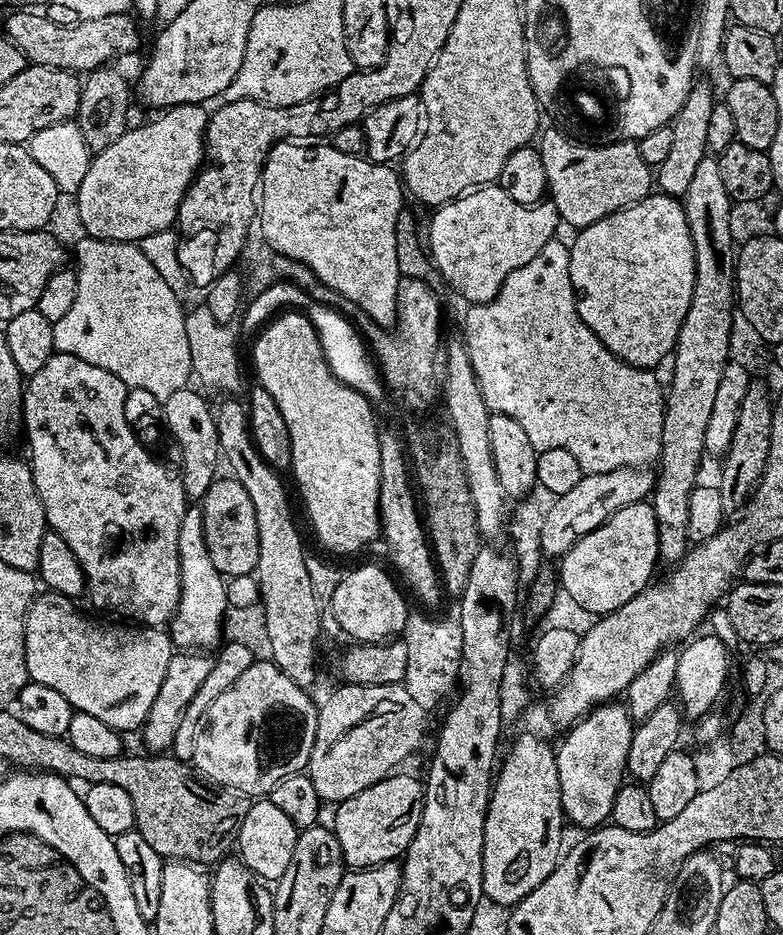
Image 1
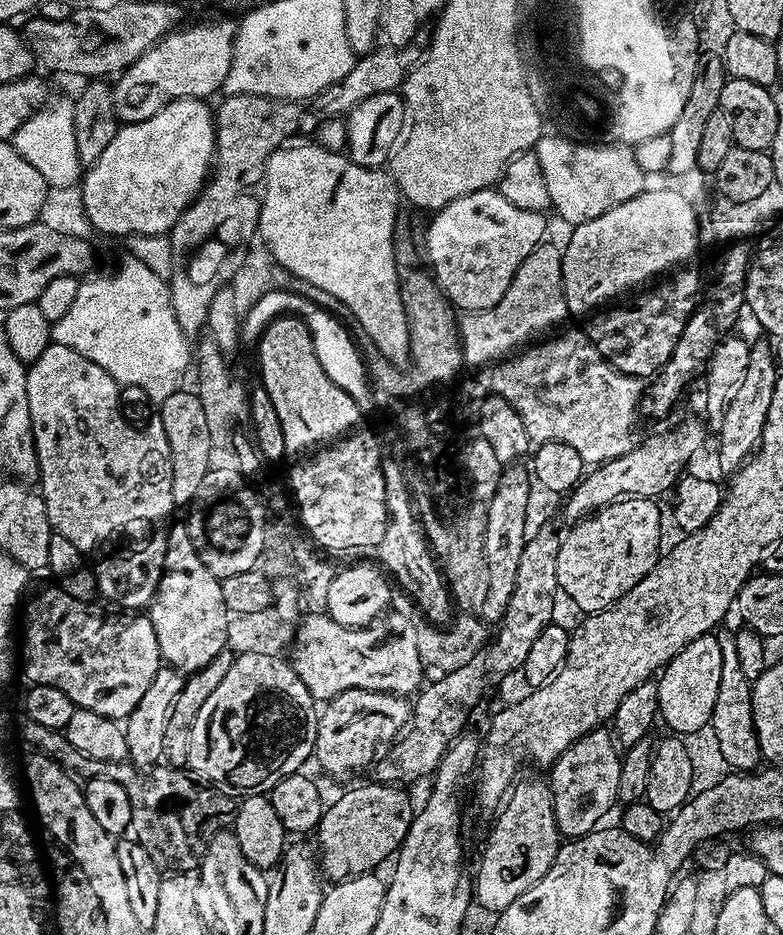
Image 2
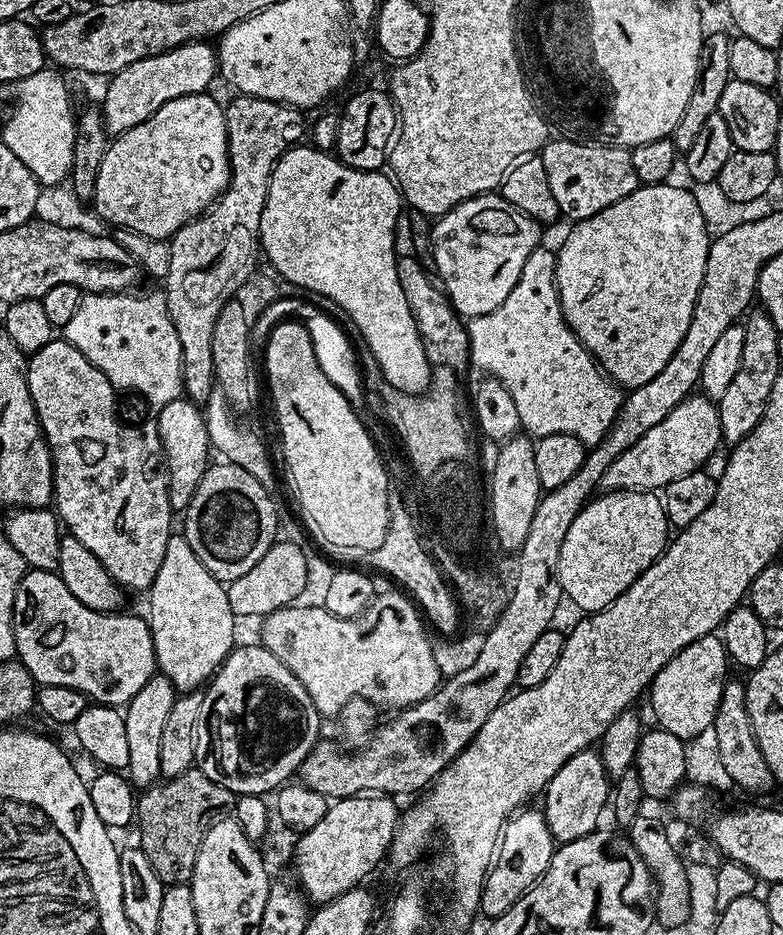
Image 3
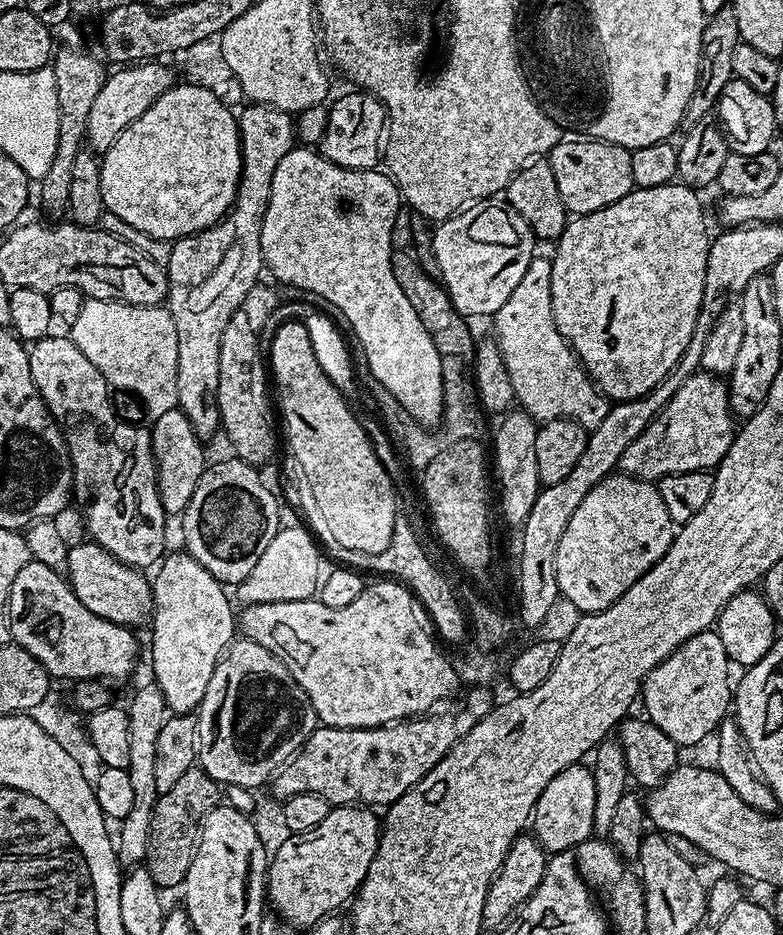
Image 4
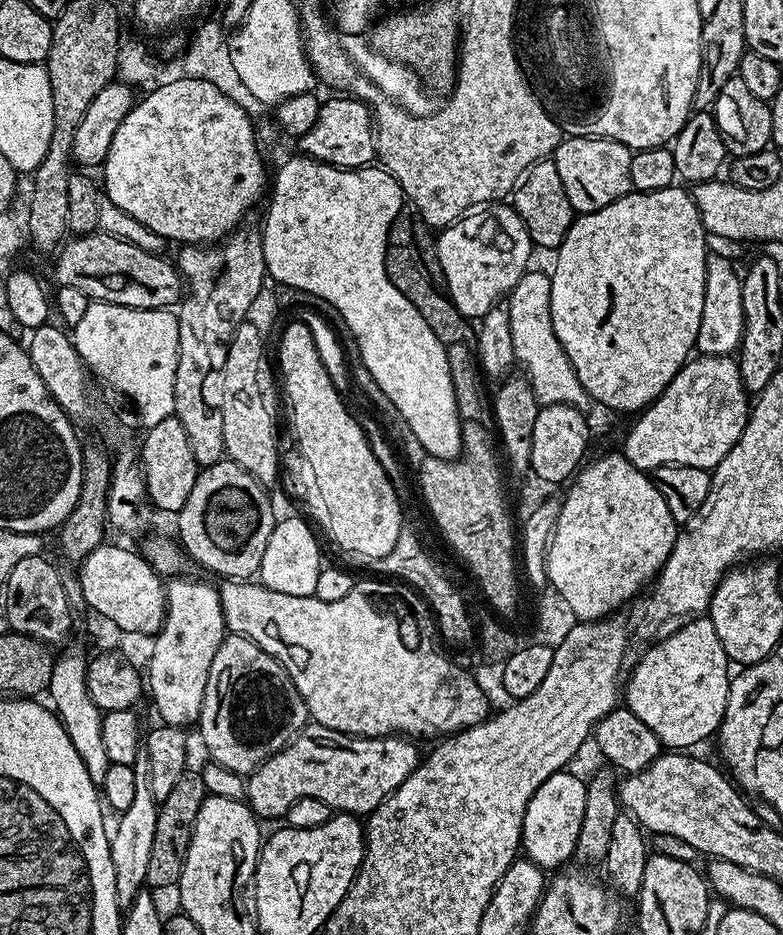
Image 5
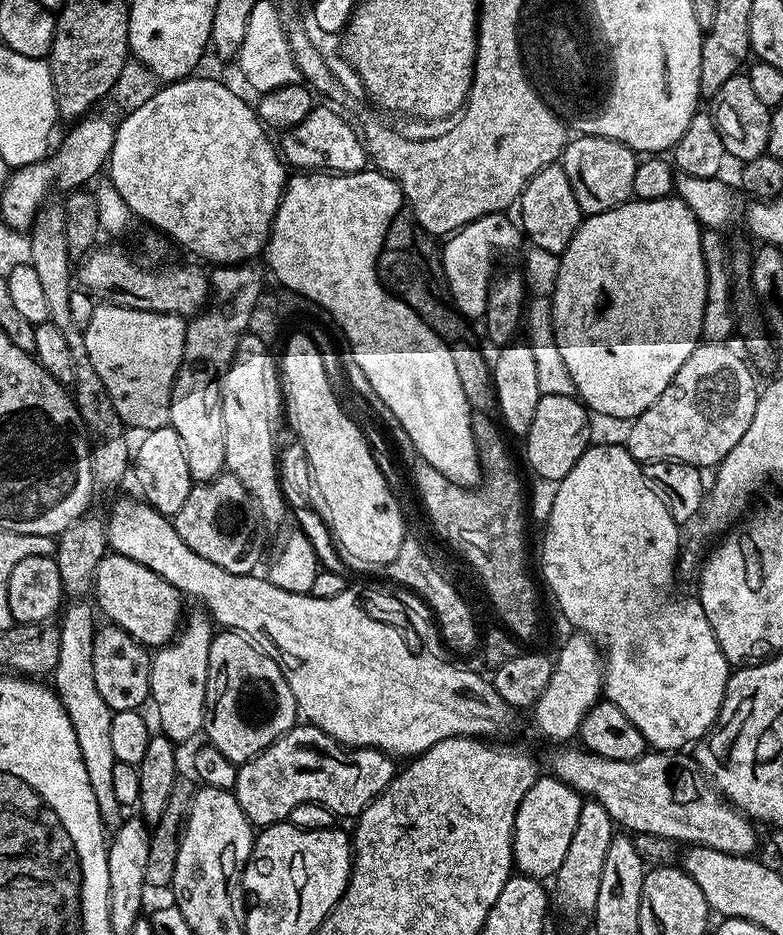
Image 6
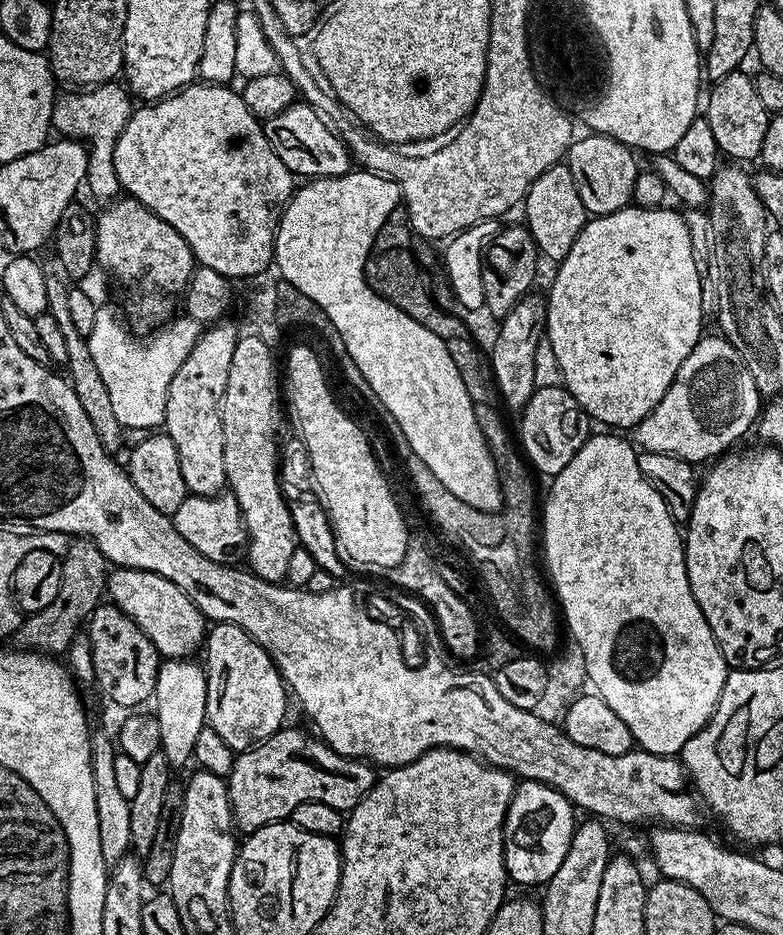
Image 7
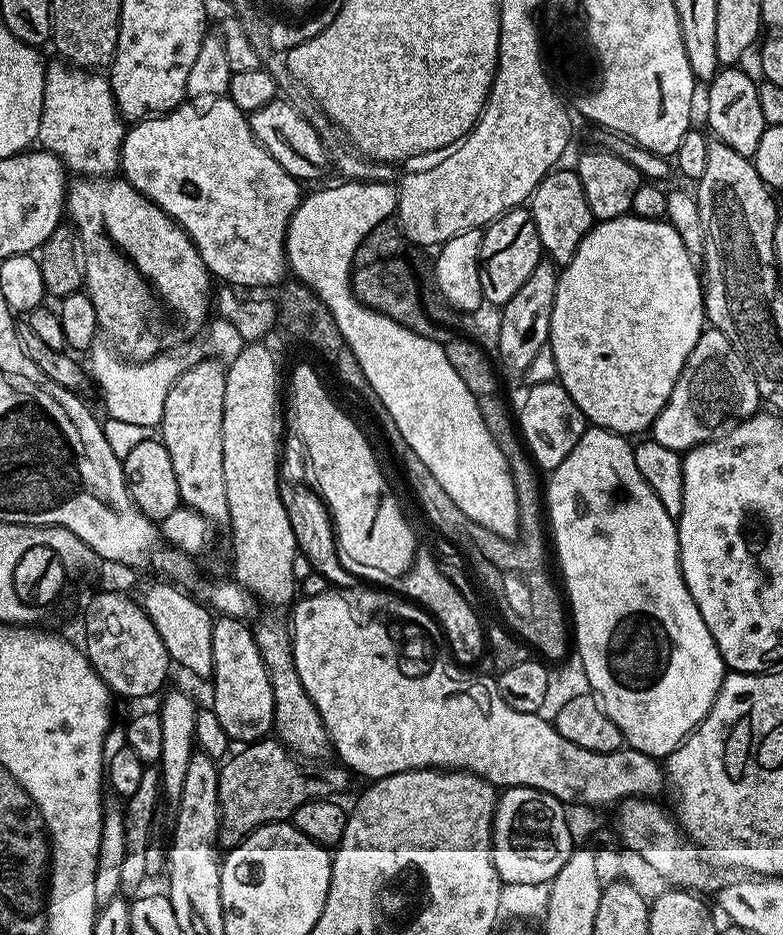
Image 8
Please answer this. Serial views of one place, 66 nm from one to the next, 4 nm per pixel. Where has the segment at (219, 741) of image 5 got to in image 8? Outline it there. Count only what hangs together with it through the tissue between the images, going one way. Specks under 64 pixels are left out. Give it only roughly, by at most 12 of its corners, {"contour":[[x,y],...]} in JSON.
{"contour":[[212,621],[210,707],[229,741],[273,731],[253,629]]}

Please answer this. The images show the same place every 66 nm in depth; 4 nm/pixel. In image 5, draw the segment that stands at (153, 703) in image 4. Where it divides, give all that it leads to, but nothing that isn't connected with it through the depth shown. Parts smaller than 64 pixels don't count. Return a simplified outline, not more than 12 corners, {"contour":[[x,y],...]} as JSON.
{"contour":[[136,759],[134,802],[108,845],[121,909],[147,885],[158,802],[148,759]]}

